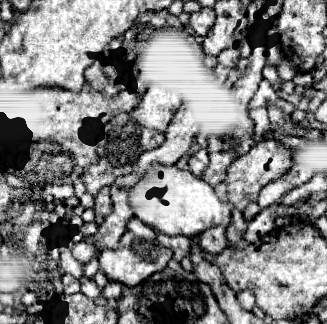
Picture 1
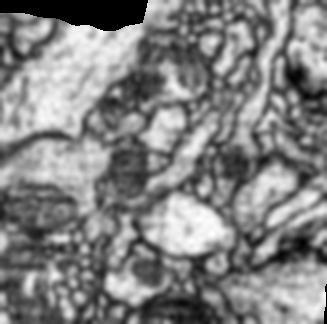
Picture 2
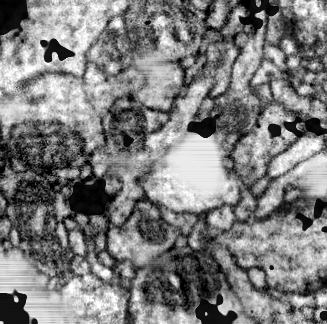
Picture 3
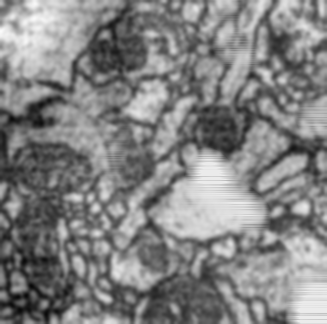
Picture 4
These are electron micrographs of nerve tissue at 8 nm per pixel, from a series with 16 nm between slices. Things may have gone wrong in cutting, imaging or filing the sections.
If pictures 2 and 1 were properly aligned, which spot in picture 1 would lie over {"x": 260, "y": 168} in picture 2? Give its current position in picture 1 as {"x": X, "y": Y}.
{"x": 254, "y": 144}

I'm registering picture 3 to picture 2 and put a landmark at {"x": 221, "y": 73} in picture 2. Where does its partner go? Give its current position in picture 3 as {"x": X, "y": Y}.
{"x": 215, "y": 26}

